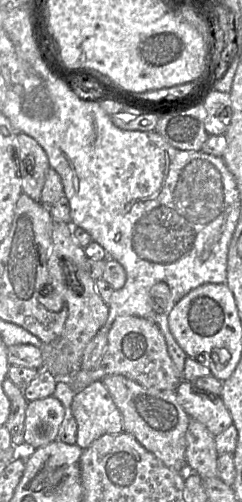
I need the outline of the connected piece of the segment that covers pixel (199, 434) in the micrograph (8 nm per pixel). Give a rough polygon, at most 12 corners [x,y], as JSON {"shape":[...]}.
{"shape":[[190,418],[187,468],[217,477],[218,452],[205,425]]}

